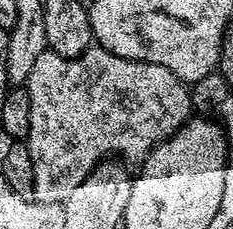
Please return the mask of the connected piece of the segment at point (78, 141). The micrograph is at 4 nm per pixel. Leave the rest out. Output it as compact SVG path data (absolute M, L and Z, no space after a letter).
M99 45L89 47L86 53L73 59L58 57L58 53L45 49L30 69L26 94L30 117L26 146L34 165L32 191L42 203L60 203L67 195L74 193L74 189L86 181L88 174L105 156L119 156L124 161L143 160L152 148L188 122L194 104L193 92L184 80L170 73L170 69L118 57Z

